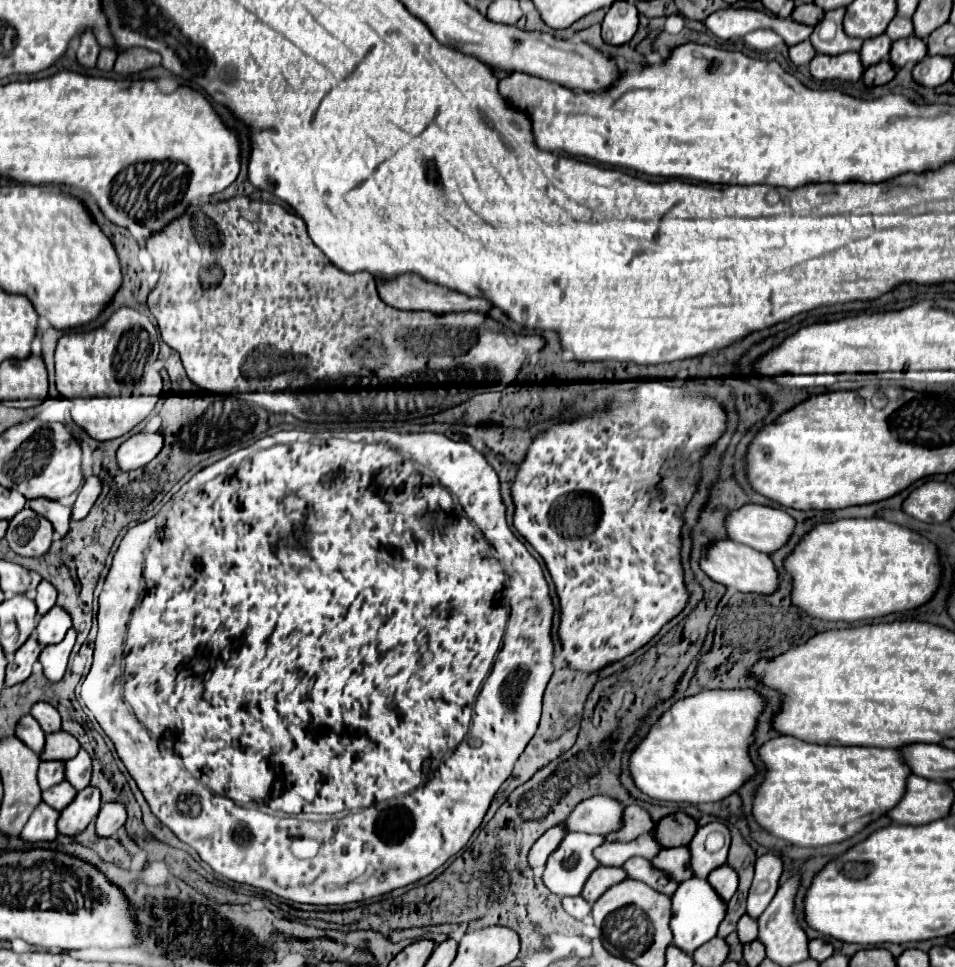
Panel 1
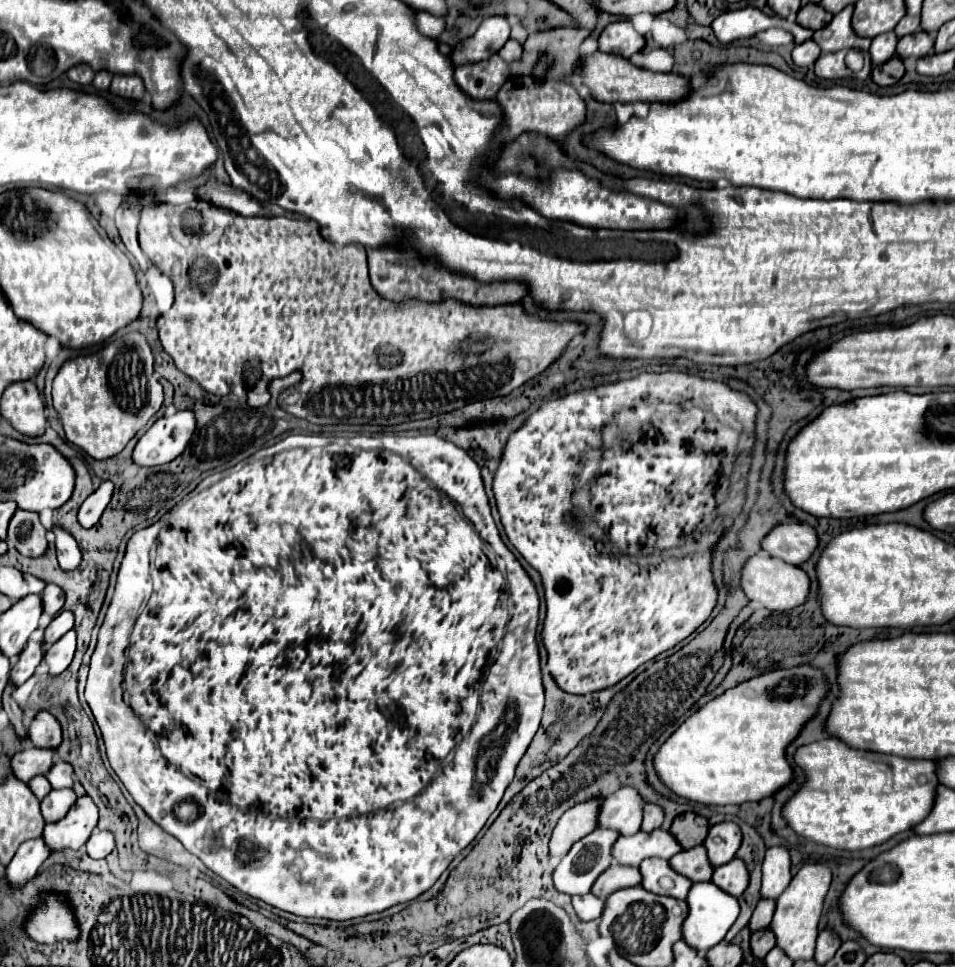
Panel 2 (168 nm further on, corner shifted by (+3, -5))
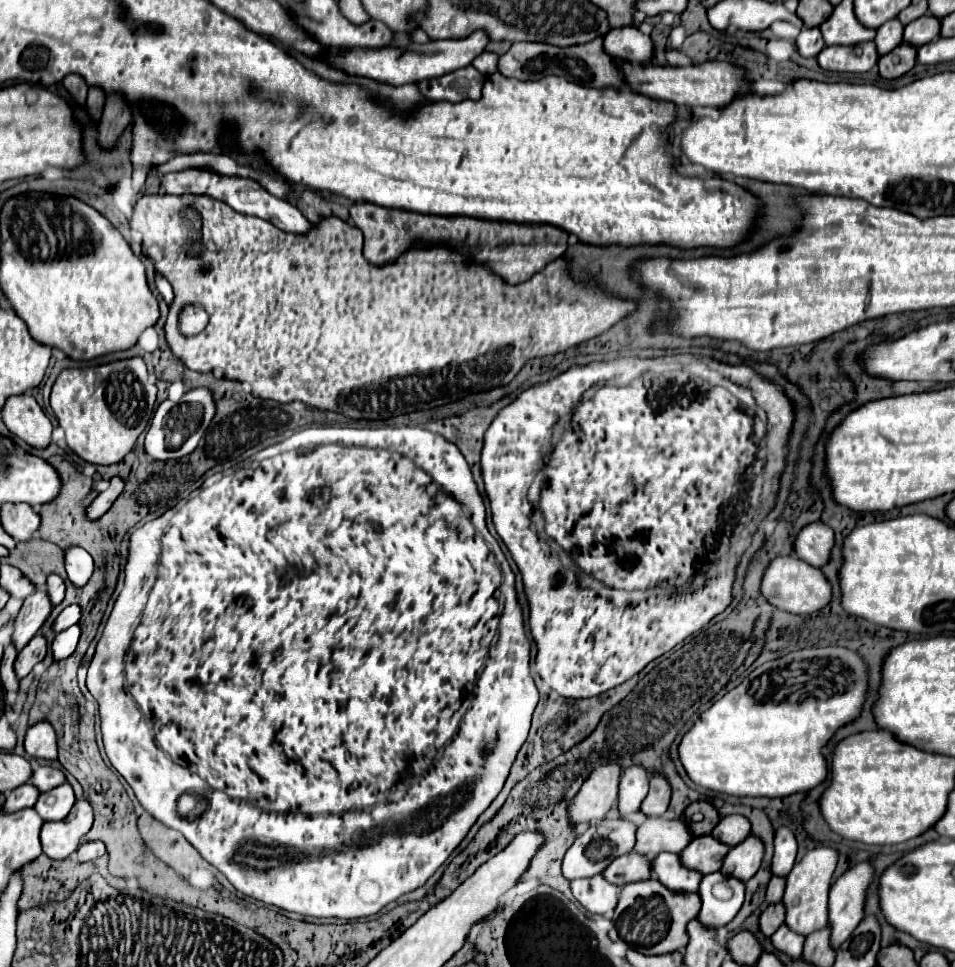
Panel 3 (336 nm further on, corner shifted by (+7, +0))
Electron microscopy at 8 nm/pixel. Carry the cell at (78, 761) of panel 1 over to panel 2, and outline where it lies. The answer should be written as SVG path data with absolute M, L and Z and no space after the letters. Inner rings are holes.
M69 763L53 765L45 777L47 777L47 781L51 783L51 787L53 787L53 789L73 787L73 767L71 767Z

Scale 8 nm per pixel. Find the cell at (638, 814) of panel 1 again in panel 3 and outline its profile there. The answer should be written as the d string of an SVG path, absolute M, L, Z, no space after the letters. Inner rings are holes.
M663 776L651 778L651 788L647 798L641 804L641 812L645 816L663 816L671 798L671 788Z

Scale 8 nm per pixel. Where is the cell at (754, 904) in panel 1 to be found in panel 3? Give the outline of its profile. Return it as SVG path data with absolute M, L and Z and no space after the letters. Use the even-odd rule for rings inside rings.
M779 828L775 832L775 842L773 842L773 860L771 860L771 872L773 876L785 878L795 862L797 854L797 840L789 828Z

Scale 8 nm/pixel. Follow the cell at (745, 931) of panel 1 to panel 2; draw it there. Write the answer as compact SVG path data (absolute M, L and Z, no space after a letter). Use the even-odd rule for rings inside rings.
M761 899L755 913L753 913L753 917L751 917L751 921L749 921L751 931L769 927L773 913L775 913L775 899Z

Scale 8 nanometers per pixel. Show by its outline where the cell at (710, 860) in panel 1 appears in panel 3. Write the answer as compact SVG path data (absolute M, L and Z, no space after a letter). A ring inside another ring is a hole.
M733 814L733 816L725 816L719 820L719 824L713 828L711 836L715 840L719 840L721 844L733 848L737 846L739 842L743 842L747 836L749 836L749 820L745 816L739 816L739 814Z

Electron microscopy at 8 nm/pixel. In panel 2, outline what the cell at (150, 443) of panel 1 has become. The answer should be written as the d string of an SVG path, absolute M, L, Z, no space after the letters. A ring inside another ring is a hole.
M191 409L157 419L135 445L133 461L143 467L153 467L177 459L185 451L185 445L189 445L195 425L195 413Z

